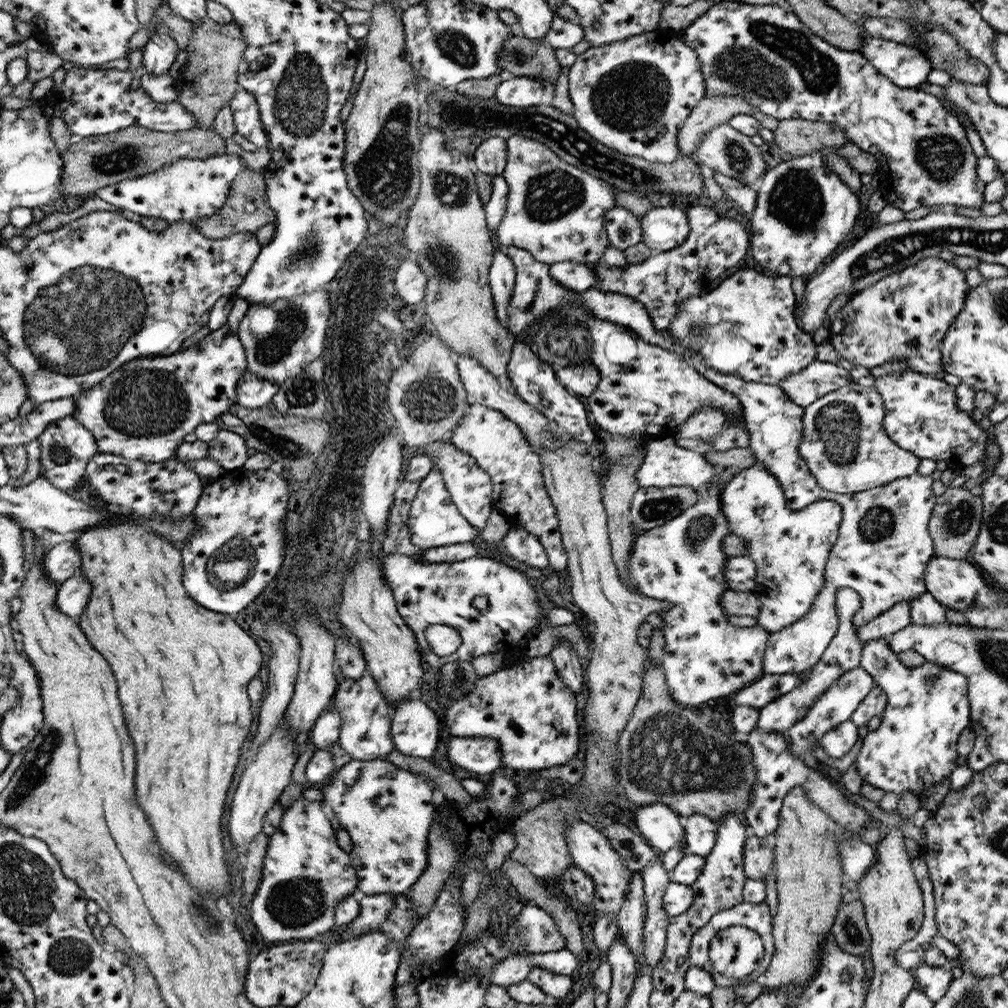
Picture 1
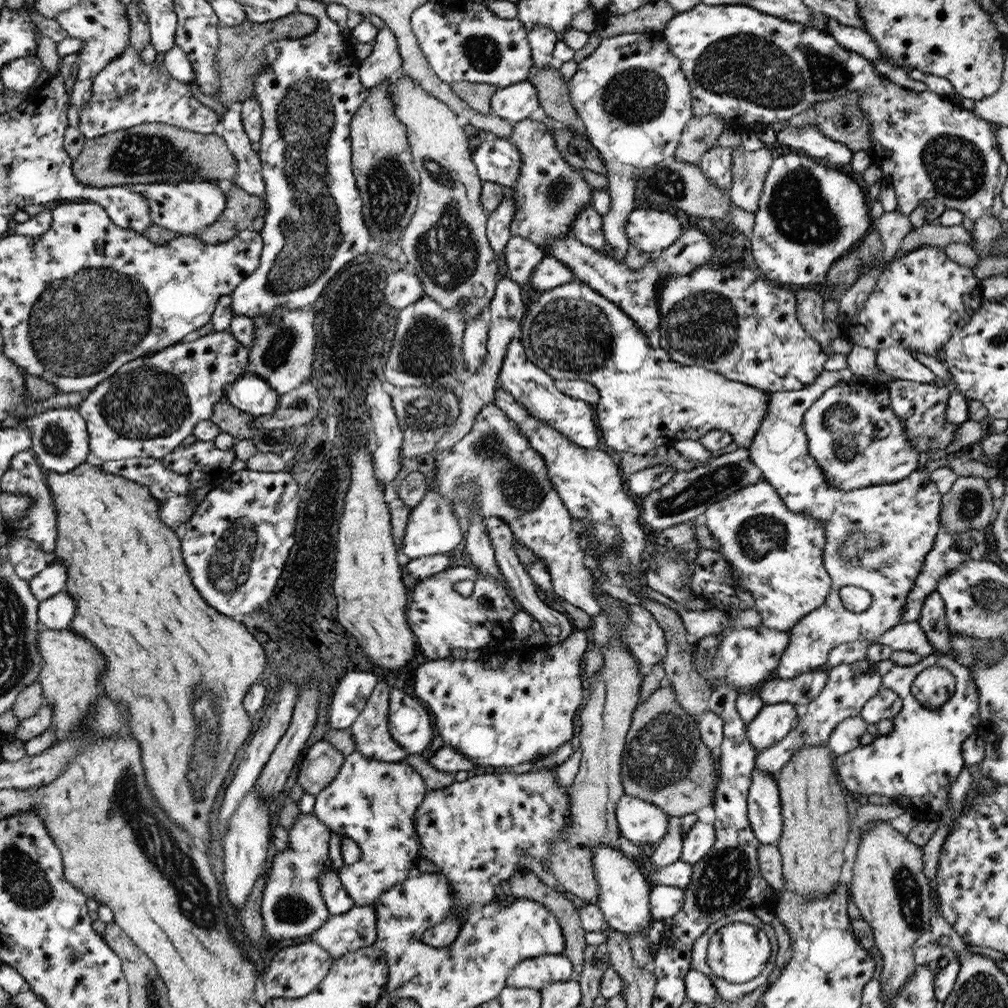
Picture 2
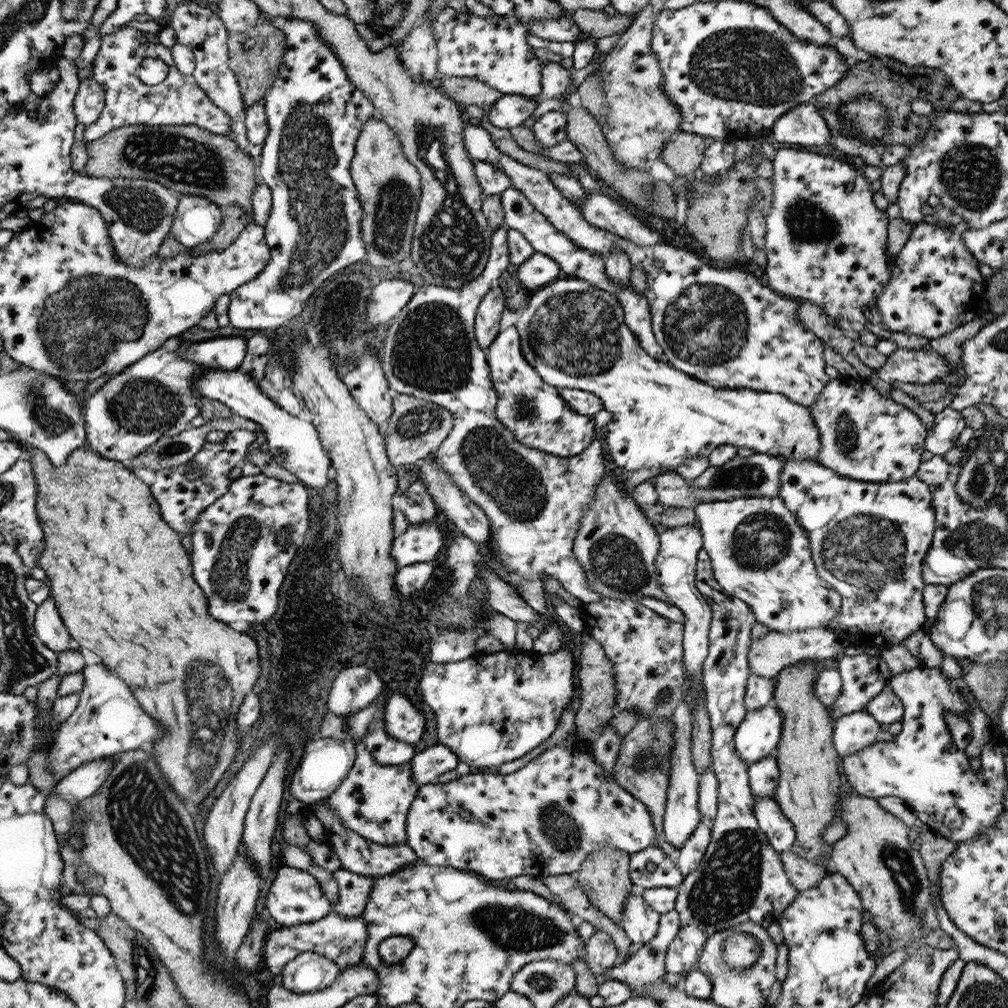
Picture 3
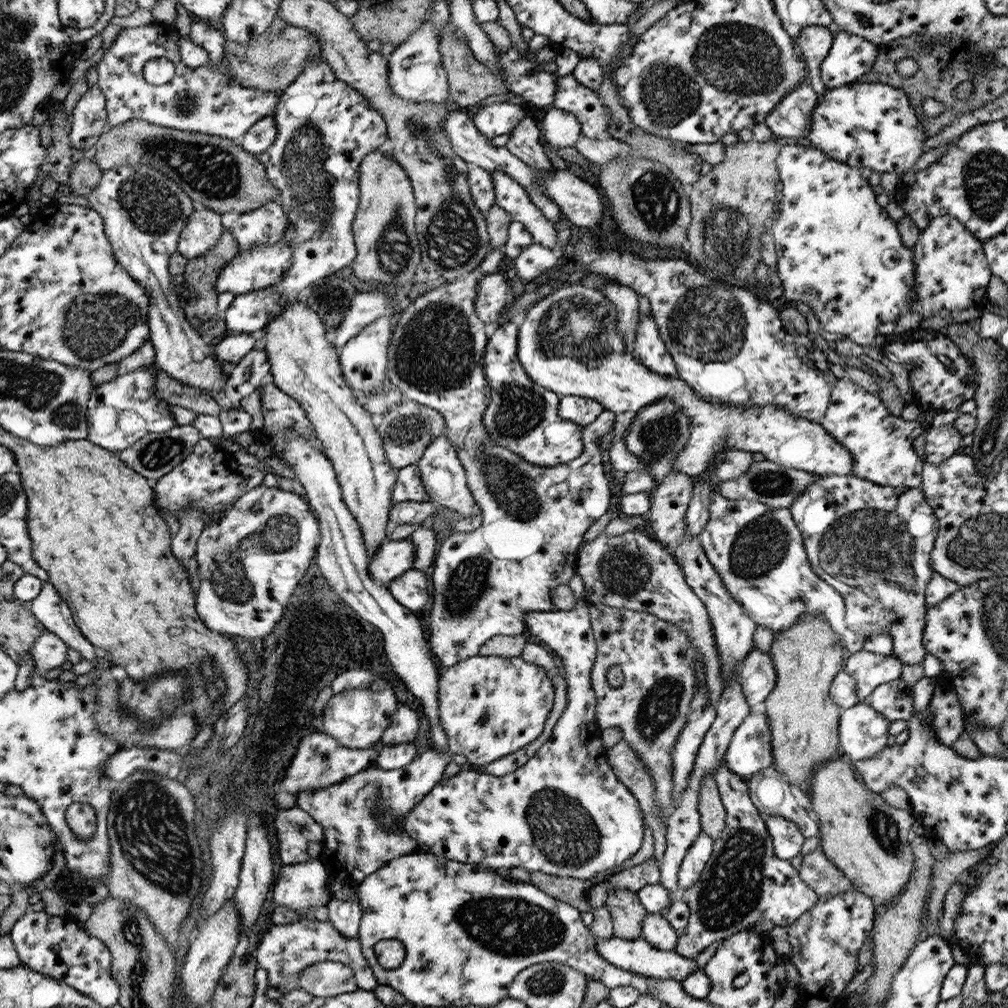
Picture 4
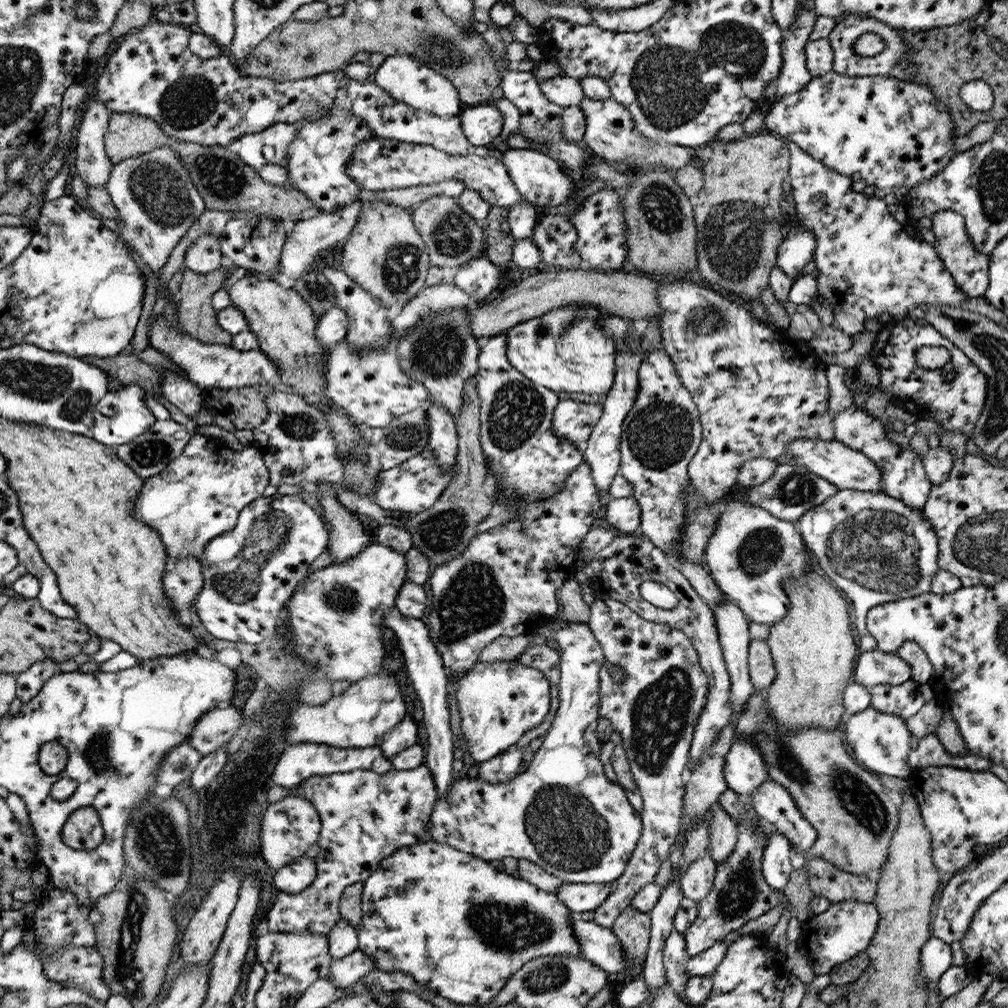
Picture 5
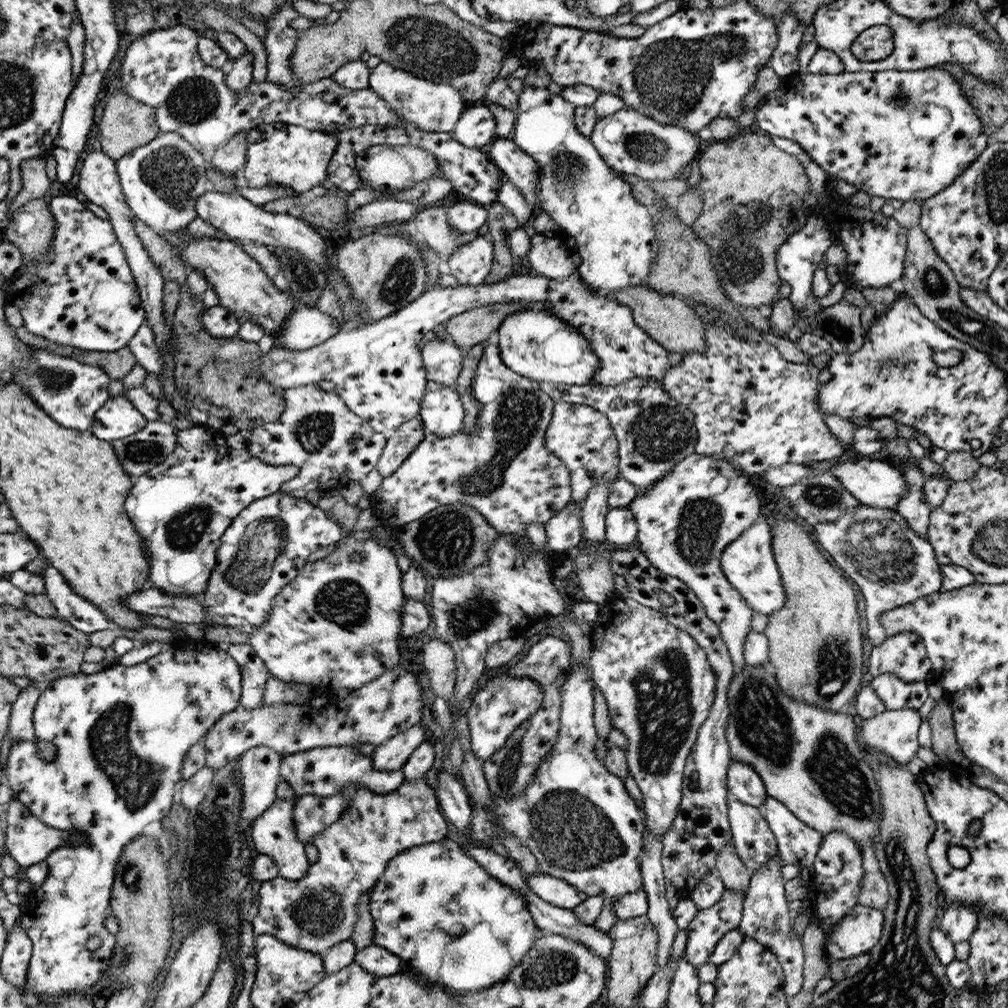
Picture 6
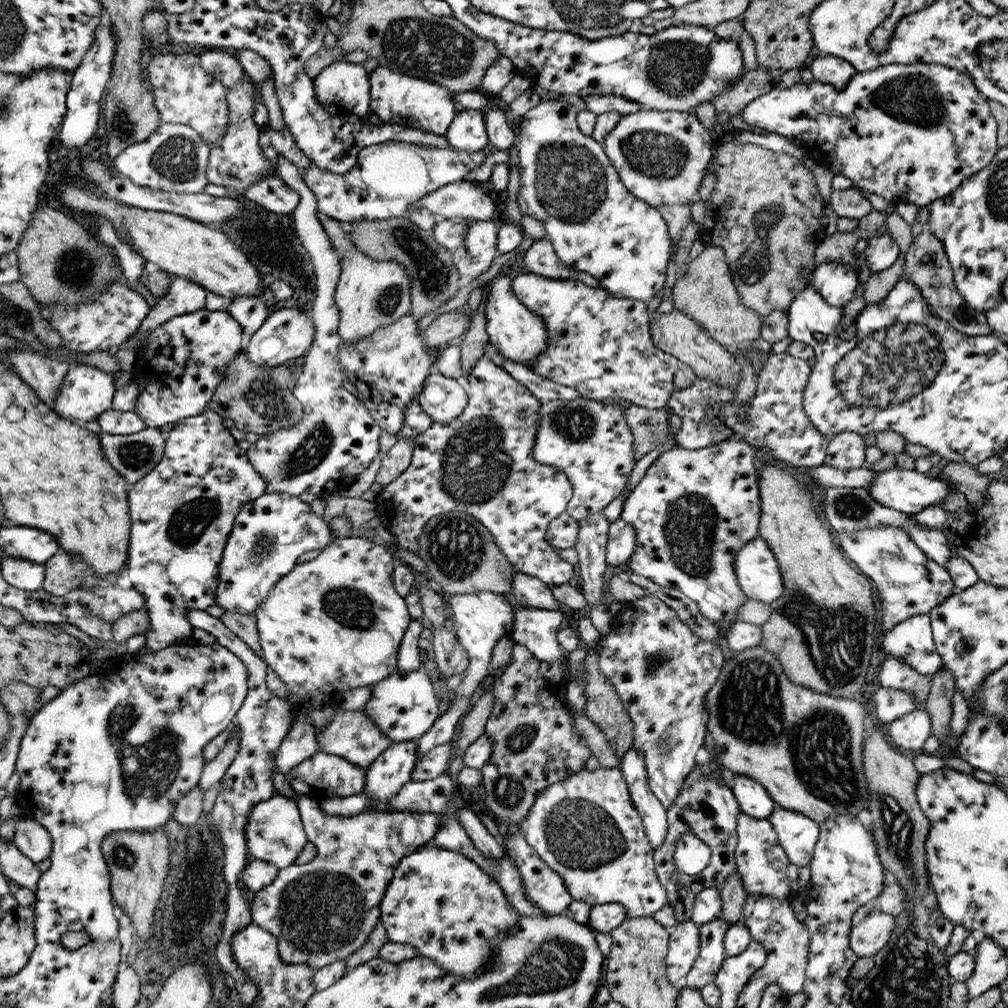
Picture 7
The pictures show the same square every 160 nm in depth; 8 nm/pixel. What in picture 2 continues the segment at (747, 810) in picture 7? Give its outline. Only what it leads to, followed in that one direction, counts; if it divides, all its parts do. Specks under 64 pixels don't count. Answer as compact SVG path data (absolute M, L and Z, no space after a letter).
M788 702L763 705L746 727L750 744L758 752L776 744L794 728L801 710L801 707Z

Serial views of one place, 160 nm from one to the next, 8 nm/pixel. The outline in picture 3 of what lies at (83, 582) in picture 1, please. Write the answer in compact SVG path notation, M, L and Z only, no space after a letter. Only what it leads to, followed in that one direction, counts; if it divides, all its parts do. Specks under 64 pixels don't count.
M53 598L37 606L33 627L38 638L56 652L69 650L71 635Z

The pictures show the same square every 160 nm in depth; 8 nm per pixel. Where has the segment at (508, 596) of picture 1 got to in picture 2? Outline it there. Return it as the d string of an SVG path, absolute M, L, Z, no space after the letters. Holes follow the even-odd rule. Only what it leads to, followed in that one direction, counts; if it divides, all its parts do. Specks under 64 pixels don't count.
M456 566L456 568L448 568L443 572L434 574L428 579L412 582L410 604L407 608L409 612L409 623L412 626L416 640L418 640L419 648L423 651L424 656L432 660L454 659L452 651L470 651L478 656L485 652L484 646L493 649L498 645L502 645L506 639L513 639L512 617L518 611L516 602L510 596L510 590L502 585L504 581L494 577L484 577L482 572L473 568L473 566ZM461 580L473 580L474 589L468 598L462 596L454 590L454 584ZM480 598L484 598L489 602L489 607L485 608L478 603Z

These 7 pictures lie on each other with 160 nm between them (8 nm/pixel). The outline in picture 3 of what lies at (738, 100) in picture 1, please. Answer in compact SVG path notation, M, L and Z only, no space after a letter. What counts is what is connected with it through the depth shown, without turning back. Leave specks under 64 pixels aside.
M682 130L678 131L670 137L670 142L666 143L659 154L659 159L664 161L672 170L676 176L692 177L692 174L696 168L704 166L707 150L707 146L711 140L704 136L698 136L697 134L690 134Z

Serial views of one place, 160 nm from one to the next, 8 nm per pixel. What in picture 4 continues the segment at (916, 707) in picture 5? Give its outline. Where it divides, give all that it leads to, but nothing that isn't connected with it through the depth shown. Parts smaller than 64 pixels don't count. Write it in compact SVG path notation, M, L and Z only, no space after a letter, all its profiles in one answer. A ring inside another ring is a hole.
M901 678L877 686L867 703L890 722L906 720L915 713L911 688ZM938 689L929 702L931 727L934 734L945 745L950 746L965 732L965 718L957 694Z

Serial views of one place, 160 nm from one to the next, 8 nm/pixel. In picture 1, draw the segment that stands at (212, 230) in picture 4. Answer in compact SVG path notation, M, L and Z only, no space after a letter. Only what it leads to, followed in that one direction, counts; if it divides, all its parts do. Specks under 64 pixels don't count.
M217 154L206 158L182 158L167 164L158 172L101 188L95 194L120 209L130 210L140 216L163 218L169 223L181 220L196 224L205 216L216 215L225 206L233 180L243 170L243 159L239 156Z

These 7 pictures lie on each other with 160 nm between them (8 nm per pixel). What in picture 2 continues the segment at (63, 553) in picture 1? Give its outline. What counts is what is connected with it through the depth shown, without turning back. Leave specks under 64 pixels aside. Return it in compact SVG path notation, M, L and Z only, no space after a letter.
M53 561L46 569L29 580L30 592L41 602L52 598L65 588L68 582L66 568L60 561Z

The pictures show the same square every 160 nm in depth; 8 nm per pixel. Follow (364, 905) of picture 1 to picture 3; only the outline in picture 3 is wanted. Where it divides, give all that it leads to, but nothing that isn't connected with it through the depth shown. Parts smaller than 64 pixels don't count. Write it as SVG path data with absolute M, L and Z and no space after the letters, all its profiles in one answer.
M330 912L325 919L315 920L313 923L302 923L296 927L280 927L270 931L262 955L276 983L280 982L285 967L306 951L321 953L322 956L337 961L341 968L348 968L363 962L365 944L369 938L368 932L368 923L363 916L340 917Z

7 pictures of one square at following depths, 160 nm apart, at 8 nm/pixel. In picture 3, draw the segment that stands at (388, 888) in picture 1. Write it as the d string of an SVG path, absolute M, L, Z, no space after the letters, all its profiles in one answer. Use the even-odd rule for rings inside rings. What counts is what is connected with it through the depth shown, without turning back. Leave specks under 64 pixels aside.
M358 742L356 758L350 773L324 804L343 822L342 826L358 836L382 847L395 847L408 839L408 816L421 786L413 772L412 762L402 765L380 765L366 748ZM342 868L334 873L340 888L338 904L332 904L334 913L340 917L360 917L365 913L375 878L348 872Z

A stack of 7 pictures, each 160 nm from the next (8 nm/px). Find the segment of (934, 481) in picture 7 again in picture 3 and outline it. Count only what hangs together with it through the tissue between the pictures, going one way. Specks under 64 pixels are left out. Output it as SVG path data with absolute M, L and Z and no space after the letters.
M561 277L554 280L548 286L534 291L528 300L528 305L520 316L520 320L516 322L516 328L521 340L522 353L524 359L530 364L542 380L550 386L557 389L561 388L577 388L591 392L603 402L603 409L611 412L612 420L606 428L606 446L608 452L611 453L612 460L620 470L625 474L632 470L640 470L641 468L667 468L676 472L677 468L690 458L691 456L699 456L700 458L708 458L709 454L715 448L723 444L730 444L737 448L751 448L755 453L764 453L774 456L782 460L810 460L816 461L818 453L820 453L821 438L818 429L815 427L814 419L811 417L807 407L796 404L794 401L788 400L787 396L774 392L758 392L749 388L714 388L697 377L690 376L680 370L672 367L668 362L662 363L650 357L646 351L642 350L642 346L638 344L634 333L628 329L625 322L624 310L622 304L610 296L610 293L602 291L600 288L594 287L588 281L576 277Z

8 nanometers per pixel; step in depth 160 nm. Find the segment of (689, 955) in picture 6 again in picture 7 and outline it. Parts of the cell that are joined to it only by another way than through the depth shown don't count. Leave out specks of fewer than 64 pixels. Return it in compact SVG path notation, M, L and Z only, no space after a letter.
M722 914L708 924L699 925L699 955L681 985L700 990L701 987L713 982L727 957L724 941L728 927L729 924Z

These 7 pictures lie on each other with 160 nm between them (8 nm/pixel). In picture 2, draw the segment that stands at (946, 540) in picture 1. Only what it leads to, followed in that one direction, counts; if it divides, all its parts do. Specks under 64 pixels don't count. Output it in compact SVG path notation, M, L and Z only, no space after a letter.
M957 477L952 488L942 495L940 527L944 527L946 533L956 534L990 526L992 499L988 479Z

